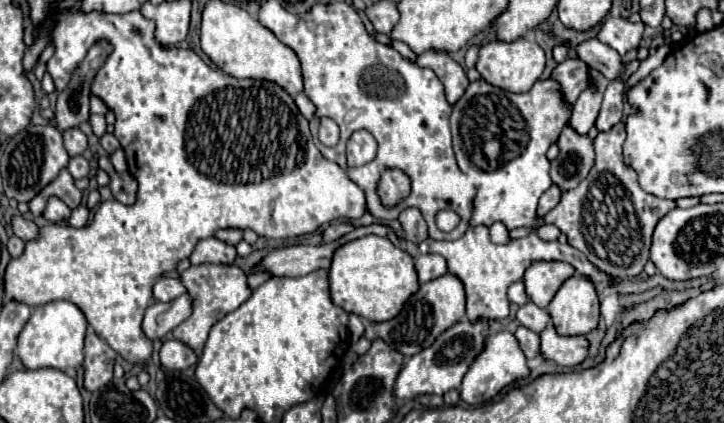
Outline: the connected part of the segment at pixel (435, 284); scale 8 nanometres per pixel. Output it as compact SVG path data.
M445 273L443 277L437 277L429 283L423 283L419 291L405 303L403 311L385 323L371 323L365 329L365 337L369 341L381 337L385 339L391 347L401 351L405 357L415 355L417 351L433 345L433 339L445 331L445 327L451 327L459 319L465 317L465 289L461 279L457 279L453 273Z

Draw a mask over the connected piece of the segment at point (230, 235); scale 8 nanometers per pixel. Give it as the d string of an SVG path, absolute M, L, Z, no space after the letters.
M219 229L217 233L215 233L215 237L217 239L221 239L221 241L225 241L225 243L231 243L231 245L237 245L241 239L243 239L243 231L241 229Z

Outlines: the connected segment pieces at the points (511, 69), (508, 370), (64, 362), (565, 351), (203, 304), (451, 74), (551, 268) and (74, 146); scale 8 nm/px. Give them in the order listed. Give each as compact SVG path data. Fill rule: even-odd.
M517 39L515 43L503 43L503 41L489 41L479 49L479 61L477 61L477 71L481 77L505 91L513 93L525 93L533 87L533 83L541 77L545 69L545 53L543 49L529 39Z
M501 331L497 335L489 335L489 343L485 345L485 351L473 361L473 367L465 375L459 393L467 405L481 405L481 403L493 399L503 387L511 385L517 379L527 379L527 377L529 377L529 367L527 367L527 359L525 359L519 343L517 343L517 337L509 331Z
M53 301L35 307L25 329L19 335L17 355L27 369L79 369L83 365L83 339L87 333L87 319L79 307L69 301Z
M549 323L549 327L541 331L541 353L545 359L555 361L563 367L575 367L587 359L589 341L583 335L561 337L555 333L555 327Z
M235 263L191 265L187 271L183 271L179 275L179 279L193 301L193 313L173 329L173 335L175 335L175 339L189 345L197 355L201 355L211 327L217 321L221 321L227 313L235 311L243 301L247 301L251 297L253 289L247 285L247 273L243 273L243 269Z
M427 51L417 57L417 65L431 69L439 77L439 81L443 83L443 89L445 89L445 97L451 105L457 103L457 99L465 93L465 89L469 85L469 79L467 79L463 67L457 61L453 61L447 53Z
M539 261L533 263L527 271L525 271L525 289L529 299L545 309L551 299L555 297L555 293L559 291L559 287L575 275L575 269L569 263L561 263L561 261Z
M79 127L65 129L63 131L63 143L65 143L67 153L71 157L75 157L75 155L81 155L87 149L87 135Z

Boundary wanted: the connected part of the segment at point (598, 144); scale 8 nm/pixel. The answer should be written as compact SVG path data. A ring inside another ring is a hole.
M617 123L611 131L595 139L595 165L589 175L571 191L565 191L559 205L545 215L545 223L555 225L567 235L569 245L587 255L601 271L613 277L639 277L649 261L651 235L661 217L677 207L675 201L645 193L637 183L637 173L623 163L621 145L625 125Z

